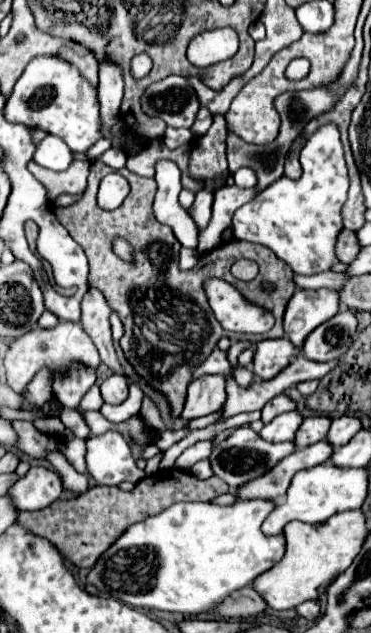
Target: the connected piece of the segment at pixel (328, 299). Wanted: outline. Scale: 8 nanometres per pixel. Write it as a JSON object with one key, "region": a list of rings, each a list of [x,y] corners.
{"region":[[[297,289],[287,303],[285,335],[295,347],[301,347],[305,337],[321,323],[339,311],[339,291],[335,289]]]}

